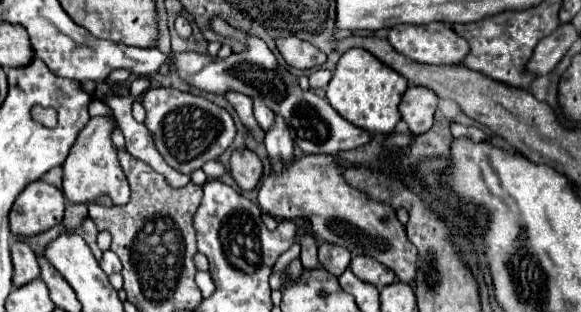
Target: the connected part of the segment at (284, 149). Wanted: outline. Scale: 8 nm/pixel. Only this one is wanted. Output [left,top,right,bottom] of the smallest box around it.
[264,114,294,170]

